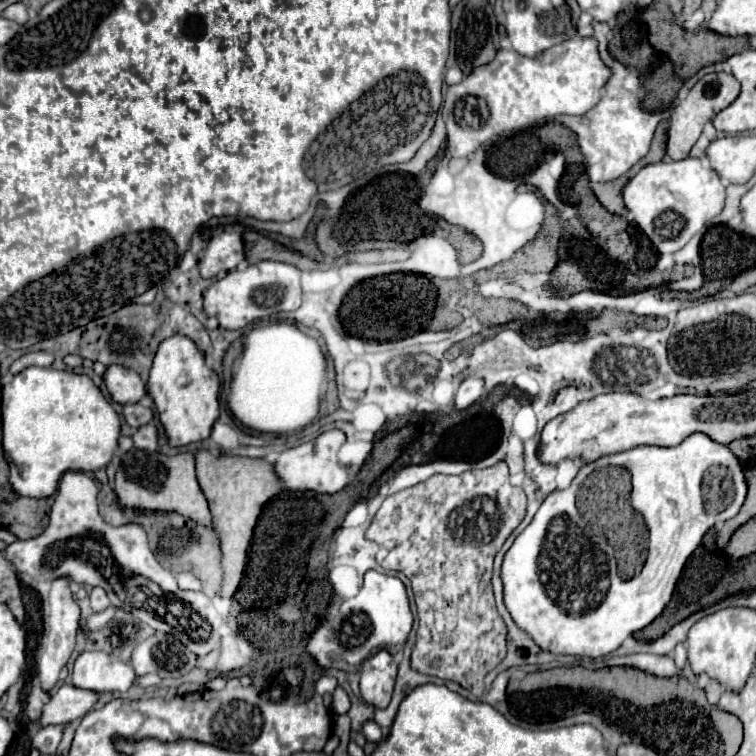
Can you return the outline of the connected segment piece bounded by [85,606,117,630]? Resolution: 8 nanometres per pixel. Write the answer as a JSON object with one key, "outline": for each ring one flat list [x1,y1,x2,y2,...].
{"outline":[[109,606,101,614,91,614,89,620,87,620,87,624,85,624,85,630,99,630,99,628,103,628,115,616,115,612,117,612,117,608,115,606]]}

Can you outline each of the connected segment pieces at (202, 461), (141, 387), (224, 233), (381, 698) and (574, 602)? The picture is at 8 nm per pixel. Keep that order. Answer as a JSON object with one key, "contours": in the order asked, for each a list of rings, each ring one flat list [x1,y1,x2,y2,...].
{"contours":[[[199,450,195,460,197,460,199,486,209,500,209,508,213,514,213,528,221,538,223,572,225,572,221,596,233,598,245,572,247,550,251,544,257,518,265,502,283,490,283,482,279,482,279,476,275,474,275,466,265,458,243,458,243,456,229,456,229,454,215,456,209,450]],[[109,366,105,372,105,384,111,398,119,404,135,404,147,394,147,386,139,374,123,366]],[[241,224,217,227,212,231,199,260,203,278,213,278,245,262,244,232,245,227]],[[379,650,361,664,361,696,375,708,387,708,397,676,397,664,387,650]],[[701,432,691,434,673,448,637,446,619,454,603,456,597,462,583,466,569,488,551,492,539,506,531,524,507,550,501,568,505,606,515,624,523,628,541,650,587,658,605,656,617,650,627,636,645,628,663,612,671,600,687,558,701,544,705,532,713,528,717,520,733,518,739,512,745,494,747,482,739,458,735,458,735,454,725,444,713,442,707,438,707,434]]]}

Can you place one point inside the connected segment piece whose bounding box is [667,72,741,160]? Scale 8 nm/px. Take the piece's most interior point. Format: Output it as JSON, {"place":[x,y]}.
{"place":[712,93]}

